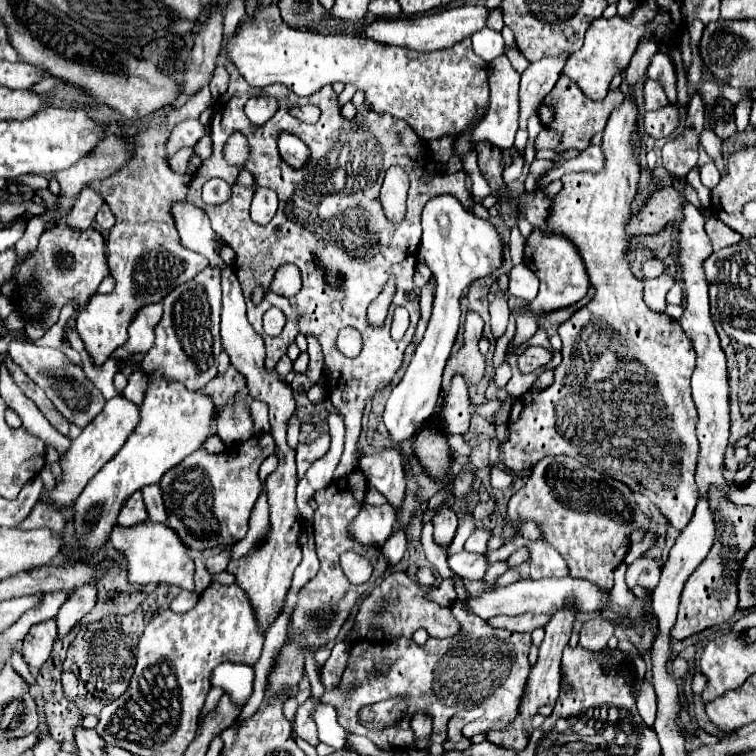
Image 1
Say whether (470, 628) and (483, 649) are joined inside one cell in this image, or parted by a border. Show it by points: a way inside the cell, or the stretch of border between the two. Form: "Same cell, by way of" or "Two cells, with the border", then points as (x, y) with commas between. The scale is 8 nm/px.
Same cell, by way of (482, 649)

